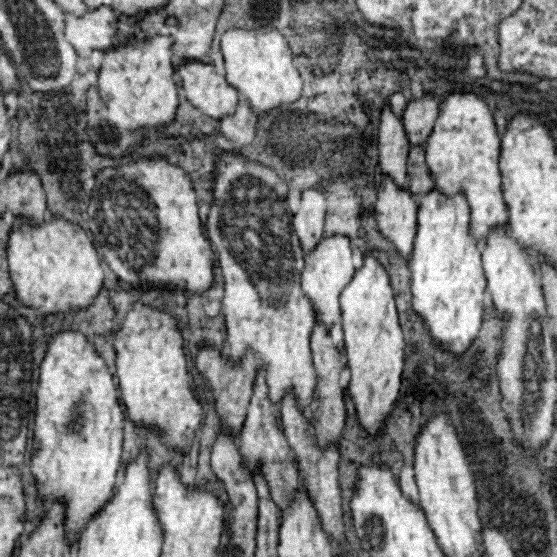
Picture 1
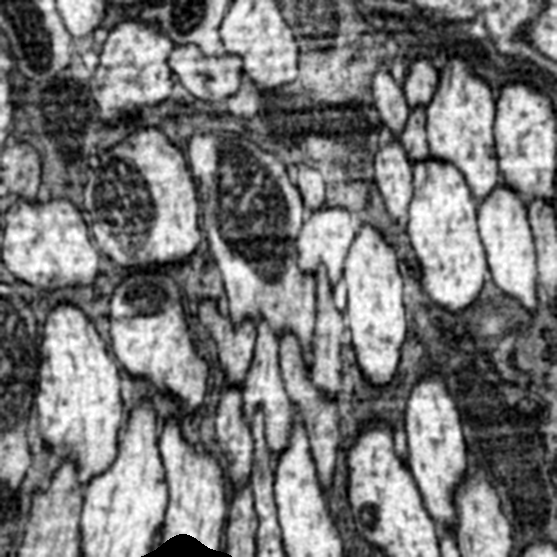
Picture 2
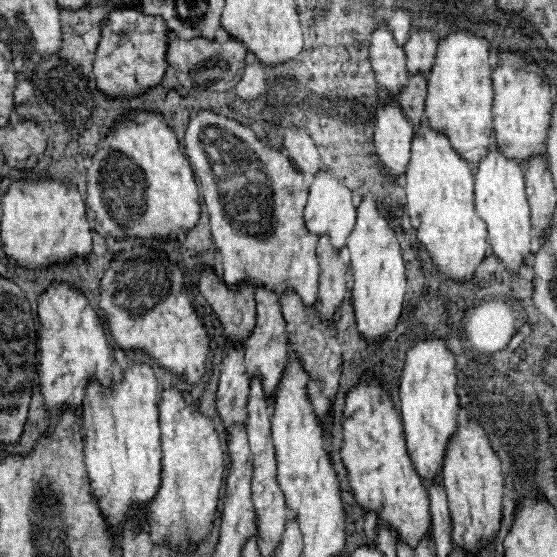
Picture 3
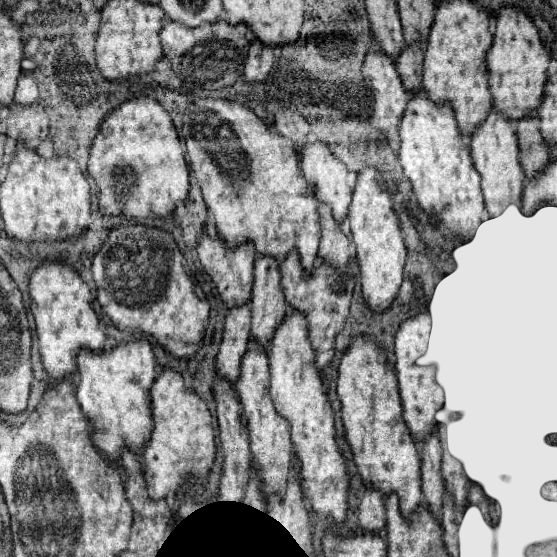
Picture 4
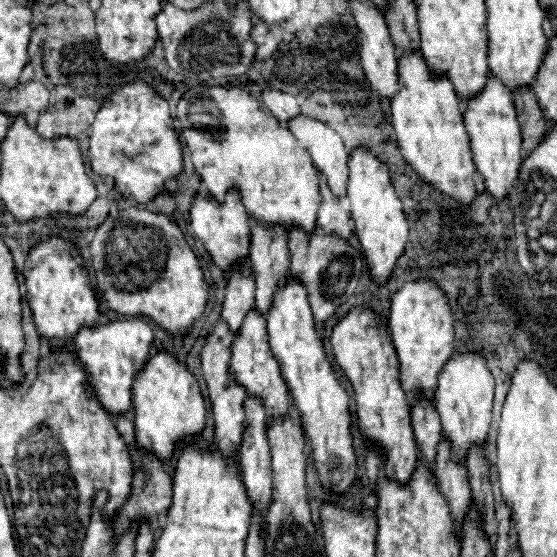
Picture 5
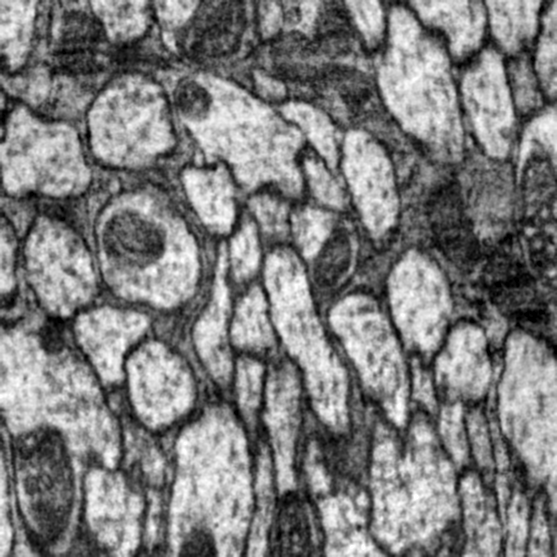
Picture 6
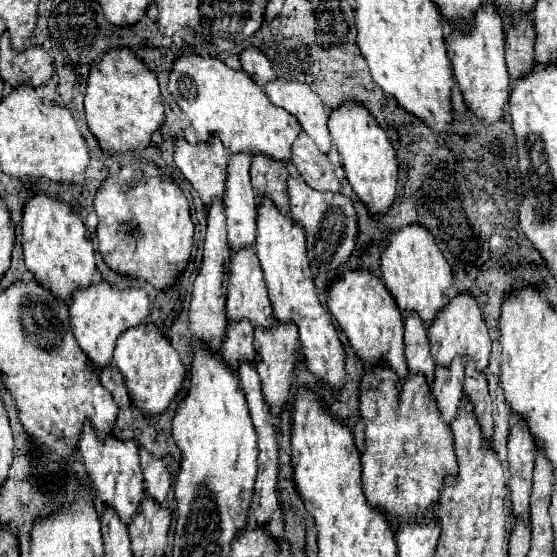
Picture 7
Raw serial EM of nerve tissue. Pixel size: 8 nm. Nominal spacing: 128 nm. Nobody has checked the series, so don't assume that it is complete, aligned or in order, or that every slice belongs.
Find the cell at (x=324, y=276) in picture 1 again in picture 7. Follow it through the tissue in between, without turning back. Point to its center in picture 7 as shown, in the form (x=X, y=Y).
(x=297, y=98)

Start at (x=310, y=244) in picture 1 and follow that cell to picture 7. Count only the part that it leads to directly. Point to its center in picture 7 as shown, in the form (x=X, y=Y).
(x=254, y=61)

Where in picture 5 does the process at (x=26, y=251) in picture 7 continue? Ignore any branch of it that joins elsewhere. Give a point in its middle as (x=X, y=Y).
(x=58, y=288)

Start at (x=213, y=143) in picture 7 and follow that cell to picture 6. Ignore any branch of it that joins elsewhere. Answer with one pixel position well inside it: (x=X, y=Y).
(x=213, y=194)

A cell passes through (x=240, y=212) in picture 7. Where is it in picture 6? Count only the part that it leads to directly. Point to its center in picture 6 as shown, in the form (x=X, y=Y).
(x=246, y=252)

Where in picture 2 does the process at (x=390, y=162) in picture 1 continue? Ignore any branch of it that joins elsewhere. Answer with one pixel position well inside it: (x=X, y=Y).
(x=388, y=95)

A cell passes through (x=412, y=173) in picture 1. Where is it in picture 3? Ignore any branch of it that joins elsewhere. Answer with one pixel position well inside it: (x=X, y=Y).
(x=413, y=99)

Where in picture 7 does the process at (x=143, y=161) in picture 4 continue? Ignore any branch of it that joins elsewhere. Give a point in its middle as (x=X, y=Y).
(x=124, y=106)

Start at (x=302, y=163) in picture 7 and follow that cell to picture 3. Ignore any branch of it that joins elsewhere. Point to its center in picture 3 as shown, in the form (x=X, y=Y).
(x=332, y=286)

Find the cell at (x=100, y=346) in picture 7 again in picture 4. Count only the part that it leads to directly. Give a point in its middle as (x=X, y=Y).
(x=114, y=387)

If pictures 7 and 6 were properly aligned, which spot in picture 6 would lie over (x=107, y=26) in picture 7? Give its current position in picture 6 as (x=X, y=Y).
(x=107, y=26)

